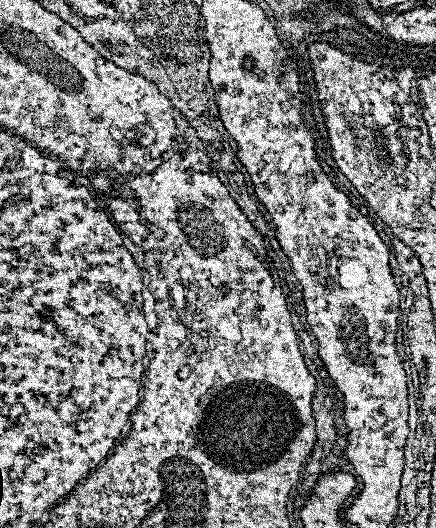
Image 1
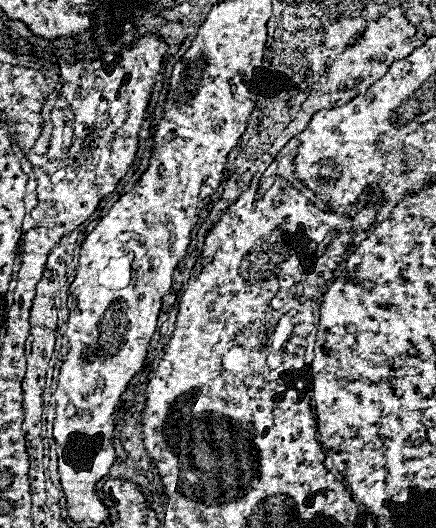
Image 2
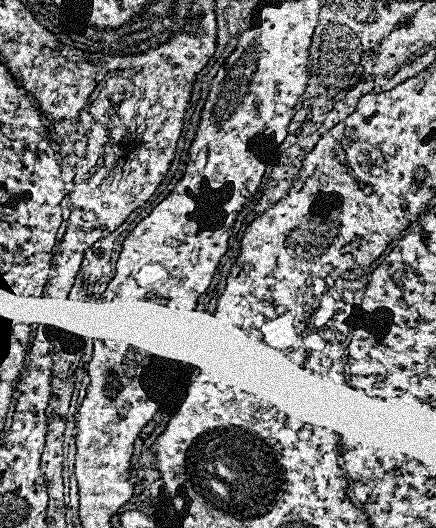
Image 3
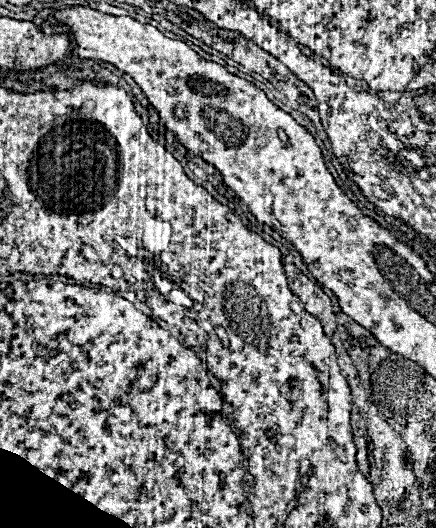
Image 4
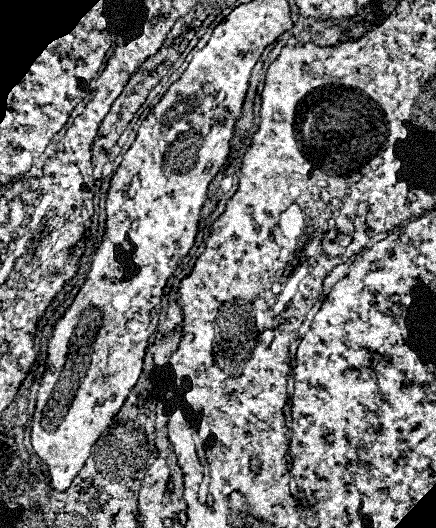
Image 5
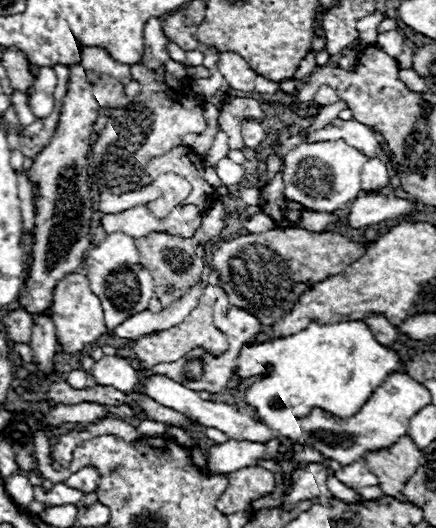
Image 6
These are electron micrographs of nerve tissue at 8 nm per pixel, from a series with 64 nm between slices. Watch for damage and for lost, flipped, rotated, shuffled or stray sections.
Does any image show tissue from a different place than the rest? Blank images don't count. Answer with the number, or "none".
6

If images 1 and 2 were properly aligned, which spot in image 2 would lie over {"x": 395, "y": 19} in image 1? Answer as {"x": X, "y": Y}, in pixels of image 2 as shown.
{"x": 80, "y": 19}

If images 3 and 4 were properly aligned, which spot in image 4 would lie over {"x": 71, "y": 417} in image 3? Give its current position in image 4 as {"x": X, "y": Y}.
{"x": 181, "y": 33}

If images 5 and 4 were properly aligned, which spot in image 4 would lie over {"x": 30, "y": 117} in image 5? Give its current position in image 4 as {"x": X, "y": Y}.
{"x": 358, "y": 39}

